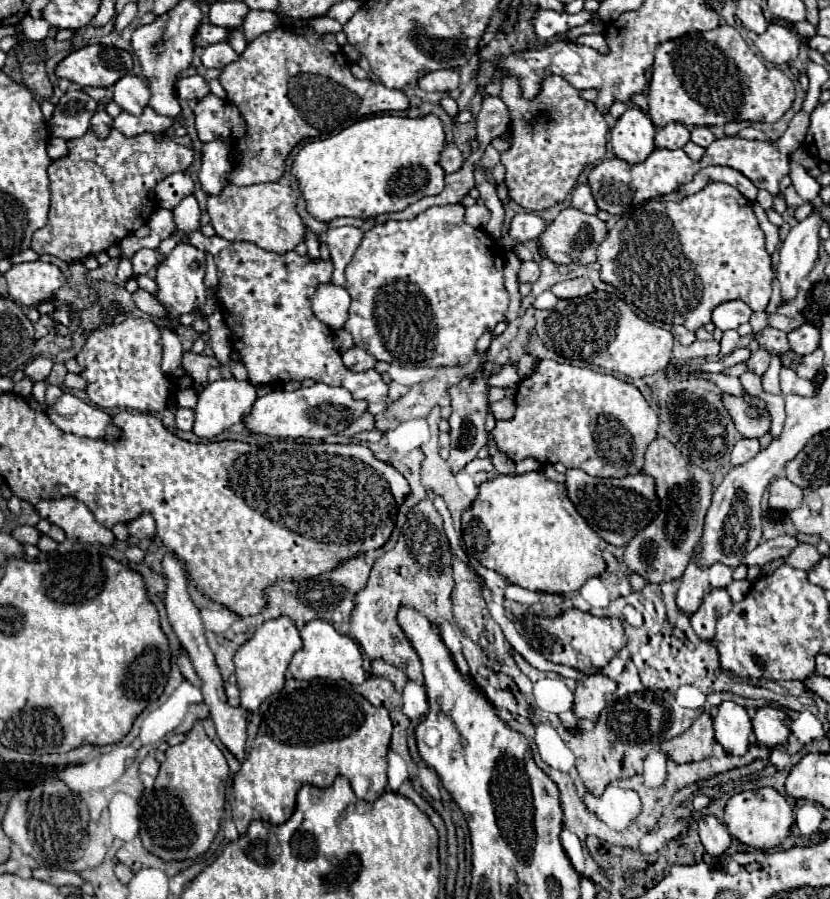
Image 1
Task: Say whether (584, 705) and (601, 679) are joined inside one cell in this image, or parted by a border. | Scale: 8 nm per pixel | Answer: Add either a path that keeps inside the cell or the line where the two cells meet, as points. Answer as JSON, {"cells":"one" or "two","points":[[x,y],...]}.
{"cells":"one","points":[[591,704]]}

